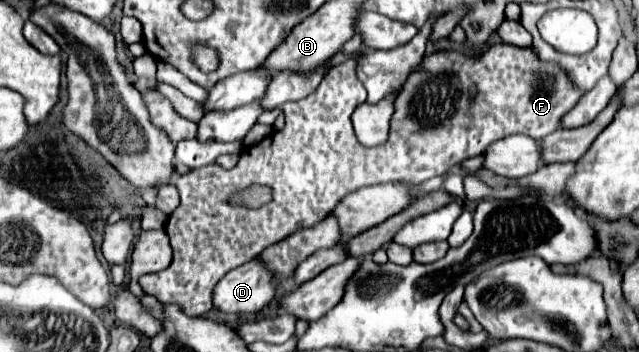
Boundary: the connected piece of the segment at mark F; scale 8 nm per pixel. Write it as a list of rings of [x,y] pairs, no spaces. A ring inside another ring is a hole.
[[[499,43],[491,45],[477,59],[465,57],[457,51],[437,51],[425,57],[421,67],[411,73],[401,97],[395,101],[389,141],[385,145],[367,149],[359,145],[351,125],[351,107],[359,105],[359,85],[351,83],[351,59],[347,59],[325,73],[315,93],[297,103],[285,103],[285,127],[273,131],[253,147],[245,147],[239,153],[239,161],[233,169],[225,171],[223,167],[211,163],[175,179],[181,205],[167,219],[165,227],[173,247],[173,261],[159,273],[141,275],[139,285],[143,293],[153,295],[159,303],[179,305],[187,317],[205,315],[209,309],[213,309],[211,291],[227,271],[251,261],[265,247],[287,237],[287,233],[323,221],[345,195],[379,183],[419,185],[431,177],[445,175],[461,161],[481,155],[493,141],[513,133],[523,133],[539,141],[559,127],[561,117],[575,107],[575,103],[581,99],[581,93],[583,91],[571,83],[563,67],[551,61],[541,61],[529,47]],[[253,183],[269,185],[273,189],[273,203],[257,211],[231,207],[227,203],[229,193],[241,191]]]

